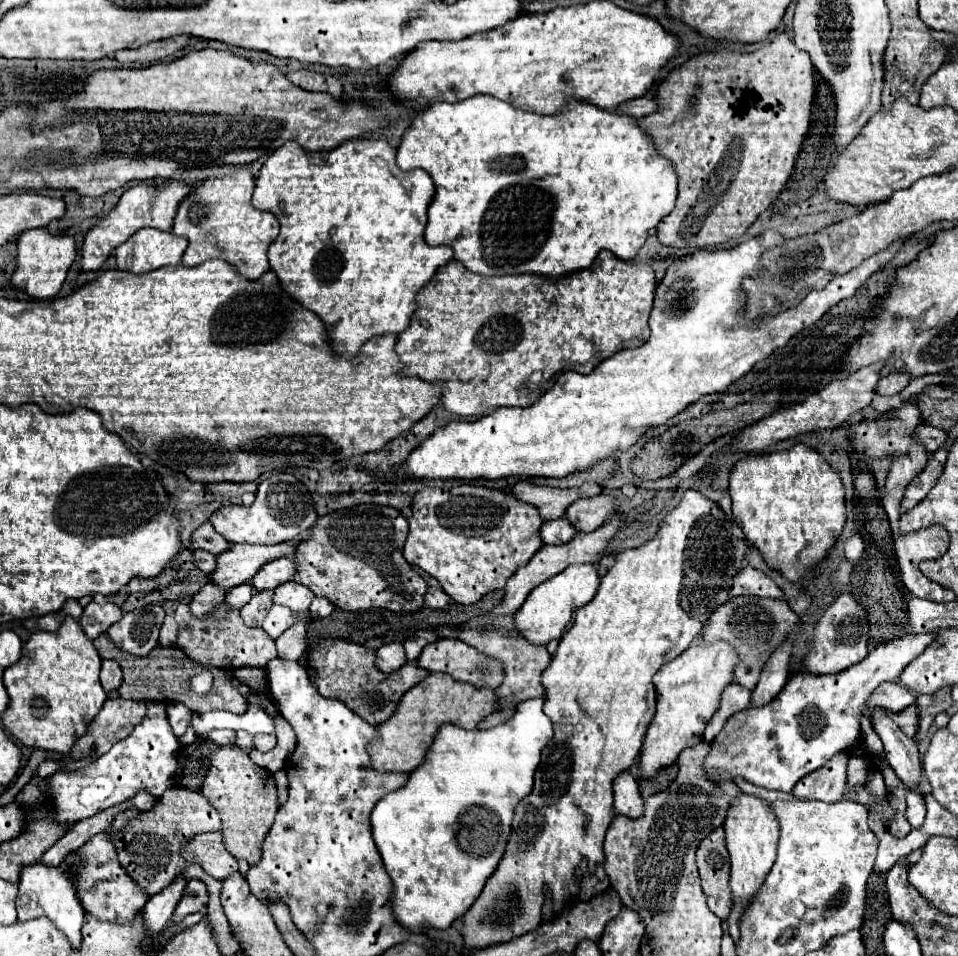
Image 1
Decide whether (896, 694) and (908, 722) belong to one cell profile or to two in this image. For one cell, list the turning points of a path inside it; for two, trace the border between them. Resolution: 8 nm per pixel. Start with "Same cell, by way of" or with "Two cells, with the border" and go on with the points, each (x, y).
Two cells, with the border (889, 712), (902, 712), (902, 709), (907, 709), (910, 705), (915, 704)

